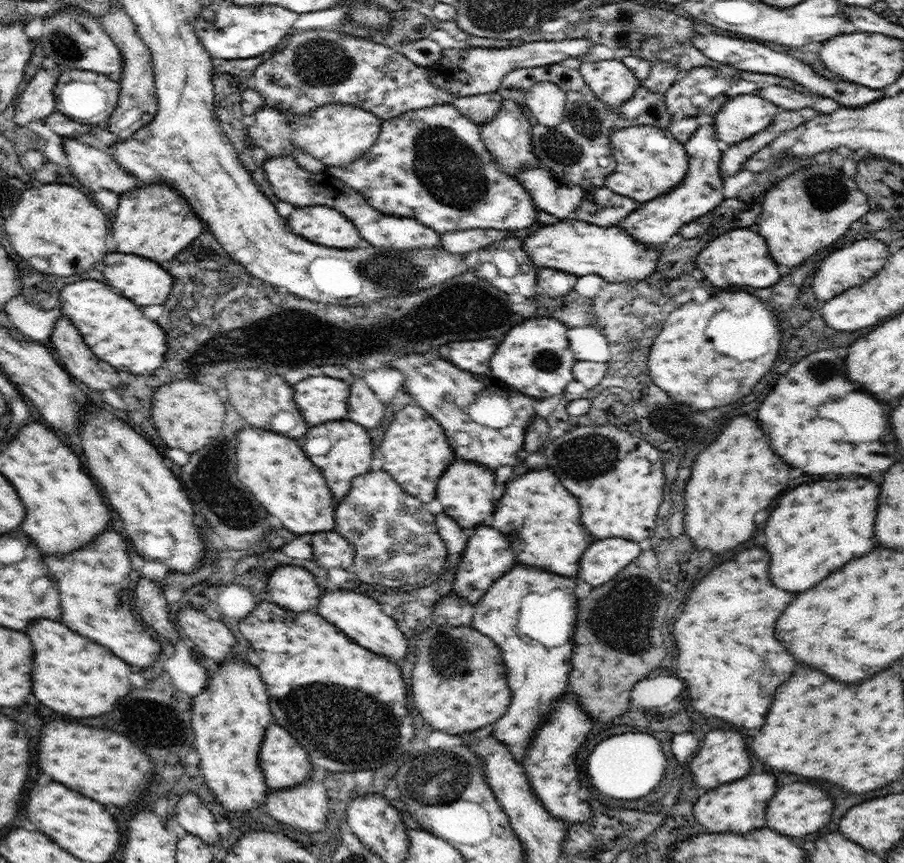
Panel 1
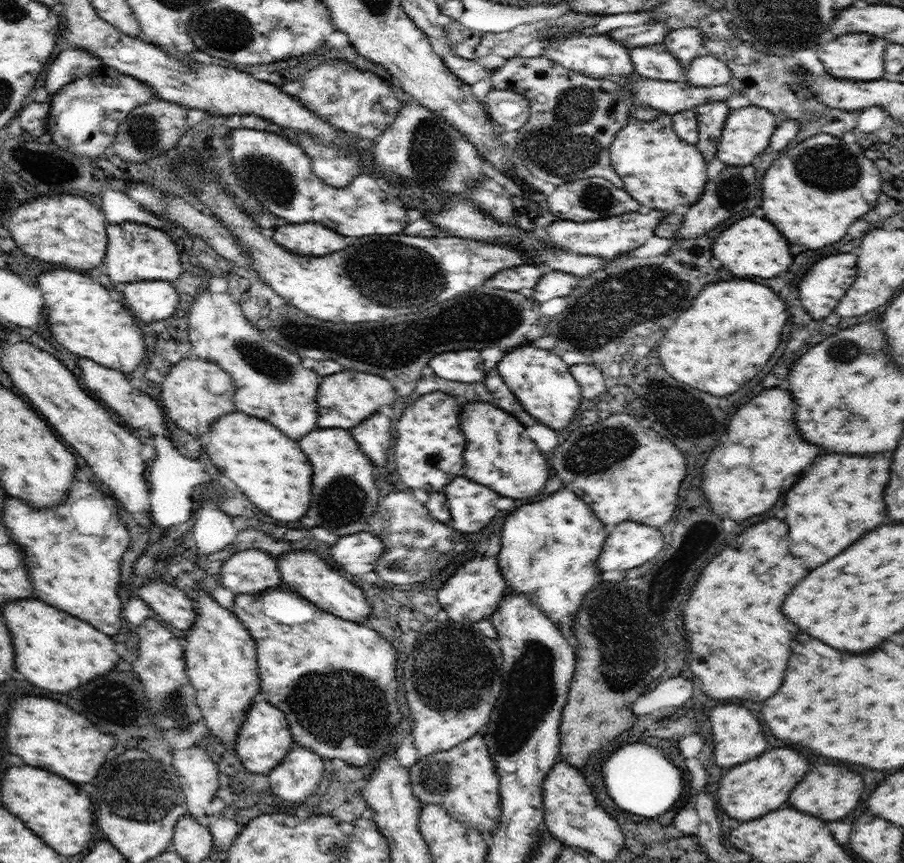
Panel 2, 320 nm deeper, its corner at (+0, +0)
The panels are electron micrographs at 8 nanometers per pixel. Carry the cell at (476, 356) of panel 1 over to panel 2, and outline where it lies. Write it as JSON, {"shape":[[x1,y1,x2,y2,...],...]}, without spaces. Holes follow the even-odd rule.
{"shape":[[476,350,442,352,430,360,430,368,436,376,458,382,484,382,486,376,484,360]]}

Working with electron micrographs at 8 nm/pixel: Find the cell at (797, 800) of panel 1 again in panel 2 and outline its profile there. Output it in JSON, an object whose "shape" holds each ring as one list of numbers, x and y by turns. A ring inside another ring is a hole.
{"shape":[[824,764,824,766,816,766,812,772,806,774,806,778,792,790,790,802,798,810,817,816,820,820,838,820,856,808,862,790,864,790,864,782,856,772,852,772,846,766]]}

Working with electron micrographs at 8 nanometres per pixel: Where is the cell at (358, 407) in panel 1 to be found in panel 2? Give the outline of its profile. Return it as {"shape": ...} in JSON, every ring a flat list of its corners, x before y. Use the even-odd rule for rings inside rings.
{"shape":[[378,412,376,416,364,420,364,424,357,424,356,428,351,428,349,431,360,450,368,456,377,470,386,466,392,434,390,420,384,414]]}

